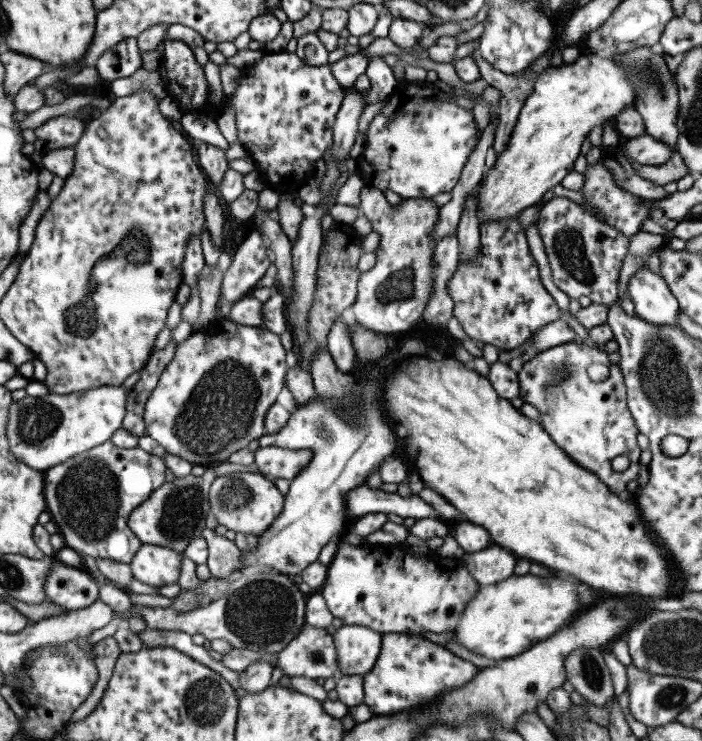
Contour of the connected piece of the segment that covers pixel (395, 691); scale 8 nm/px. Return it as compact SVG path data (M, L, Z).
M399 633L381 635L380 650L371 670L363 680L363 704L371 710L371 717L399 712L412 712L439 698L443 692L461 688L473 680L480 668L467 660L461 660L423 636Z

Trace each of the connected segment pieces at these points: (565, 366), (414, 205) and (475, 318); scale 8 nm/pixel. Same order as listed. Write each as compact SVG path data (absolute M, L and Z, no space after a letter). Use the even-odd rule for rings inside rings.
M573 340L571 342L566 342L563 344L558 344L553 346L553 348L547 348L547 350L543 350L543 352L538 352L536 354L532 353L531 358L522 364L521 370L518 372L518 382L519 382L519 399L523 401L523 403L529 403L533 405L539 411L538 422L541 427L544 428L545 432L549 434L549 437L555 442L555 445L562 451L567 454L567 457L572 461L575 461L579 466L591 471L591 473L597 475L599 480L606 486L609 491L614 492L619 498L625 500L631 497L634 497L632 494L632 486L637 479L637 471L639 470L639 457L640 457L640 449L636 444L636 436L638 431L636 430L635 422L631 419L629 410L627 409L626 402L626 388L624 387L624 381L622 378L622 374L618 365L612 364L607 357L607 353L605 351L599 351L592 346L589 342L579 342L577 340ZM624 454L627 456L627 460L629 460L629 465L625 470L616 472L611 469L611 460L615 458L615 456L621 456Z
M364 184L359 191L359 210L371 224L371 231L379 234L379 244L373 251L375 264L370 269L362 272L356 282L356 297L351 305L354 322L361 328L371 332L391 334L403 332L409 328L421 328L421 316L429 293L431 293L431 253L435 242L431 240L431 229L435 227L435 219L439 215L439 208L430 199L401 198L397 206L391 206L385 200L381 190Z
M517 217L480 222L479 254L469 262L458 260L447 282L453 300L452 314L473 341L491 344L503 351L529 340L531 333L559 318L559 309L539 281L539 270L525 244Z

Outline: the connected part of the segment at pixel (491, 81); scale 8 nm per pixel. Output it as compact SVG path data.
M474 49L469 57L473 58L473 62L477 64L480 78L485 80L488 85L499 89L499 104L496 131L491 144L495 154L503 151L509 133L516 123L519 109L525 101L525 97L529 96L531 89L534 88L533 80L523 80L523 76L519 74L508 75L495 70L487 61L479 57L478 49Z

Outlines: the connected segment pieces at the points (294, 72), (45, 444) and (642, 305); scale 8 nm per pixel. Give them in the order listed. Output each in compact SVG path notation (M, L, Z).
M266 52L250 65L241 69L238 84L232 93L224 94L235 112L236 136L243 144L248 156L257 165L268 186L277 189L296 188L310 176L313 164L323 154L329 153L333 145L332 128L345 89L331 74L329 64L306 65L294 52Z
M99 386L65 395L47 392L41 398L25 396L8 409L6 438L15 459L46 471L63 461L110 441L122 424L129 391L123 386Z
M647 267L637 269L629 277L629 281L627 281L627 296L629 296L629 300L633 303L634 314L643 319L643 321L653 323L657 326L677 325L675 319L679 312L678 302L659 273L656 274Z

